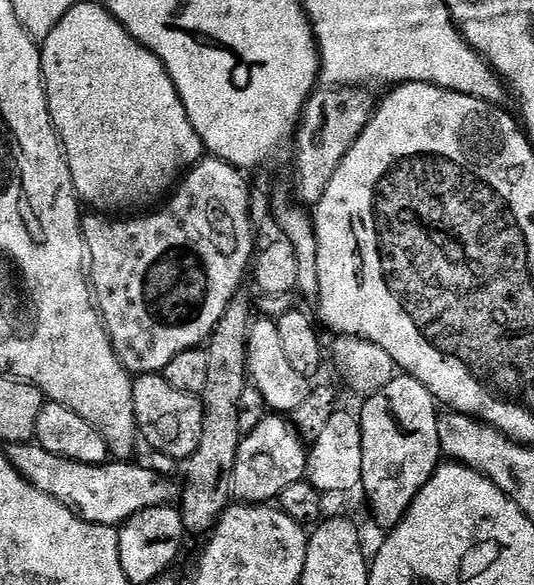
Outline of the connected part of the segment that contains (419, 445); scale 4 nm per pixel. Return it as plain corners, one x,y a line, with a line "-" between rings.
410,374
396,375
380,392
365,398
358,418
361,427
362,473
361,492
364,491
368,509
374,521
389,531
401,521
407,507
423,489
438,468
442,456
439,447
438,407
434,397
422,383

